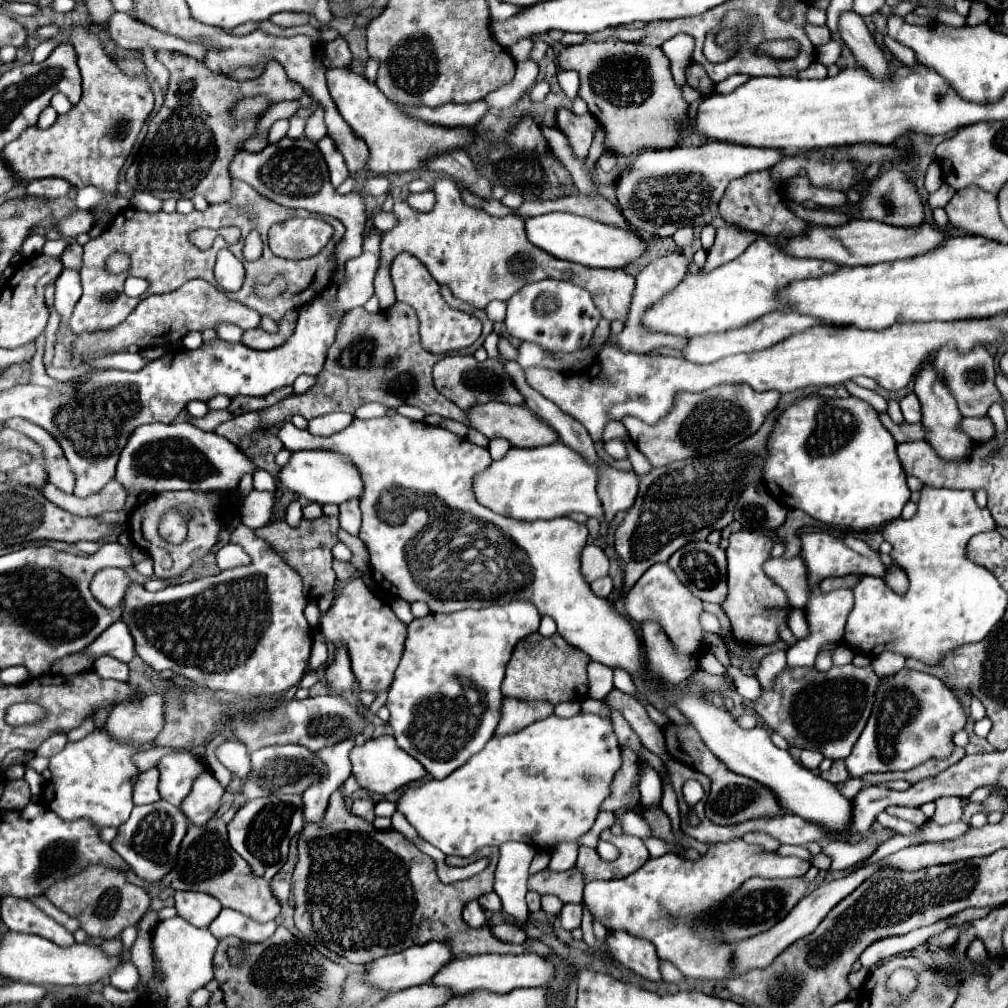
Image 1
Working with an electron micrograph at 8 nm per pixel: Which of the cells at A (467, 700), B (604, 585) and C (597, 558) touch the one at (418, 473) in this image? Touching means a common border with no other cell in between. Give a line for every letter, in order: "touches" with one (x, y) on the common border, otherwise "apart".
A: touches (491, 604)
B: touches (597, 595)
C: touches (580, 565)

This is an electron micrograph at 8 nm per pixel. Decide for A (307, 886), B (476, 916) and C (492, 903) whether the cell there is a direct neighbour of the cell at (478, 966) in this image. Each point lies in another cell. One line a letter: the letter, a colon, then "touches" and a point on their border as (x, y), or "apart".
A: touches (489, 954)
B: apart
C: apart

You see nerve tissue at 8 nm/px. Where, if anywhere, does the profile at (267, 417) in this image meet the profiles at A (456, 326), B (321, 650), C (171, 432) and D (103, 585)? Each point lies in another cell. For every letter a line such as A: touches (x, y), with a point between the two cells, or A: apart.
A: touches (418, 328)
B: apart
C: touches (226, 438)
D: apart

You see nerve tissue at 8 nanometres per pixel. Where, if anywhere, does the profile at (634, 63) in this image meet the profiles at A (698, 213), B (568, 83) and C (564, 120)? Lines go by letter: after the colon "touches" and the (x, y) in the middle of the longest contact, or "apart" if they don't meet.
A: touches (673, 146)
B: touches (578, 77)
C: touches (594, 118)

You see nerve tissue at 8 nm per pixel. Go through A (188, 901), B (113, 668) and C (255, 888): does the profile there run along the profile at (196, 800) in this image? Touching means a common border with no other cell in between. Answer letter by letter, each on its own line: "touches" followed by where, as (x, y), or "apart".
A: apart
B: apart
C: touches (206, 821)

